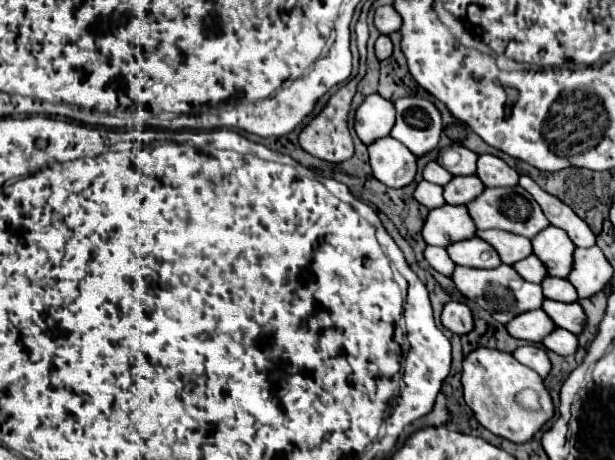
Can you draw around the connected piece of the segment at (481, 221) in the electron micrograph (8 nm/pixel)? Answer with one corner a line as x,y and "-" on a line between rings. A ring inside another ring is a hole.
514,186
514,188
484,188
484,192
476,200
468,202
466,208
468,208
468,214
474,220
478,230
498,228
498,230
506,230
506,232
512,232
512,234
532,238
534,234
538,234
542,228
548,226
548,220
542,214
540,206
520,186

